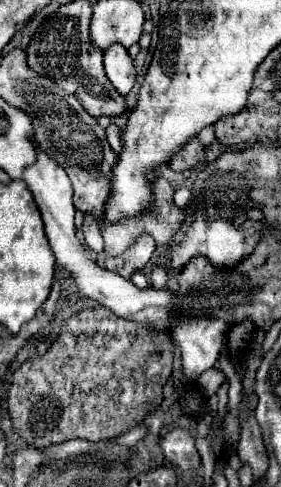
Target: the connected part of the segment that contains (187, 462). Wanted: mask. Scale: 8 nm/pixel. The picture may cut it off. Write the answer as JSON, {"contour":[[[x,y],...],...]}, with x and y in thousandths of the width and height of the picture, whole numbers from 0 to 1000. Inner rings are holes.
{"contour":[[[612,881],[591,897],[569,901],[569,922],[605,951],[648,963],[705,963],[712,955],[712,934],[690,918],[690,897],[662,881]]]}

